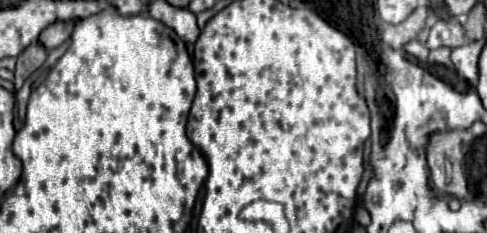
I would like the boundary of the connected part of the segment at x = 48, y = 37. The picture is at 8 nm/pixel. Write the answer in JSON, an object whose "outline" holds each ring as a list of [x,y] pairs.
{"outline":[[[56,22],[56,24],[48,26],[48,28],[38,36],[38,42],[40,42],[46,50],[58,48],[64,40],[70,38],[72,28],[74,28],[74,22]]]}

